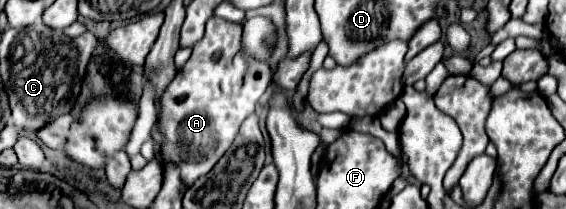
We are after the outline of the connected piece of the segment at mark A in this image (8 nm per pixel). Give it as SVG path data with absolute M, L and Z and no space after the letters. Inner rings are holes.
M212 16L206 22L206 32L202 42L194 46L192 56L182 70L176 72L174 80L160 94L160 128L164 128L164 158L176 162L180 168L180 180L186 190L204 174L208 174L222 154L232 146L240 124L246 116L254 112L256 102L270 86L270 70L256 58L246 62L246 74L240 88L224 94L220 88L222 74L226 66L232 64L232 58L242 54L242 26L228 22L224 18Z

